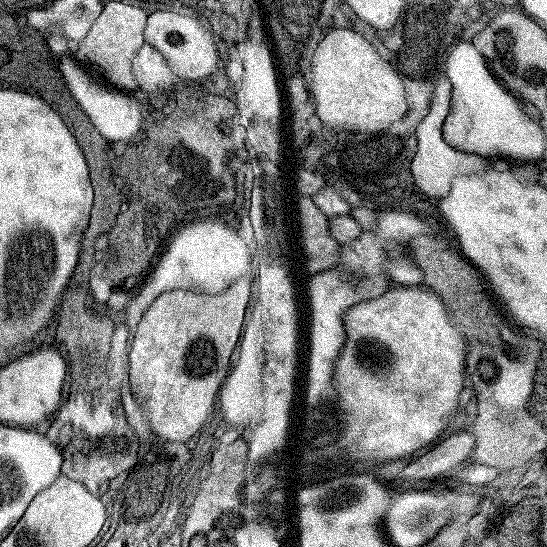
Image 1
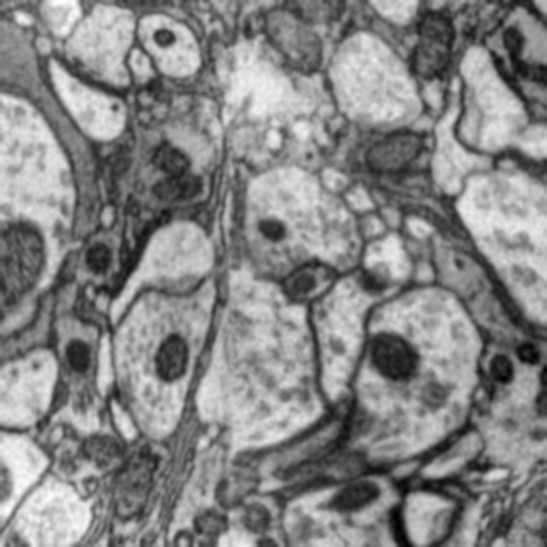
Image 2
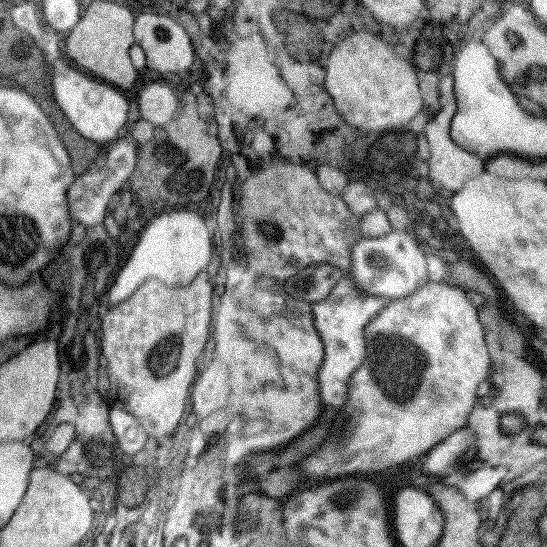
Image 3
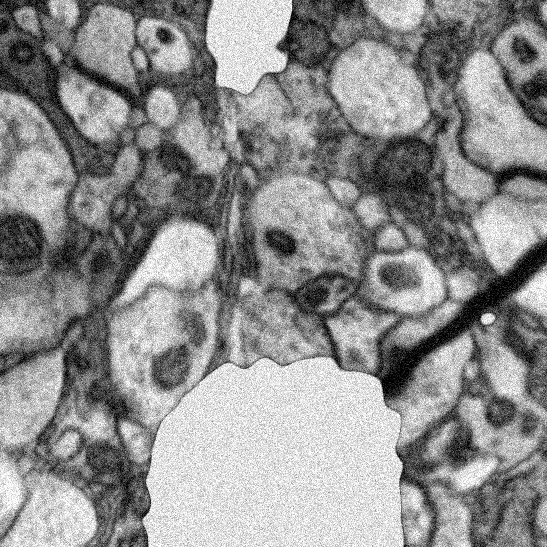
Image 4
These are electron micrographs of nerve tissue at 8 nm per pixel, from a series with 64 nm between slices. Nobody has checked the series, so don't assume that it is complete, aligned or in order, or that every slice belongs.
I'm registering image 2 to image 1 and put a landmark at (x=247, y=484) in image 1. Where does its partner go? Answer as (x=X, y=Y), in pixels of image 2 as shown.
(x=227, y=485)

